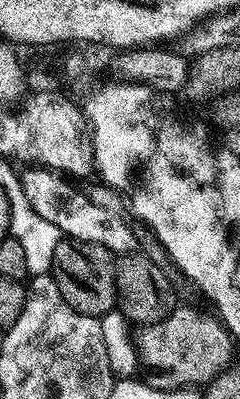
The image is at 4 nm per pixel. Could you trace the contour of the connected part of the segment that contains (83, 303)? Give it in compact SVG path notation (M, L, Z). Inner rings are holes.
M64 236L56 244L52 277L56 280L64 300L68 300L68 304L72 304L76 312L84 312L88 316L101 319L102 315L115 309L118 300L115 261L116 255L100 244Z

